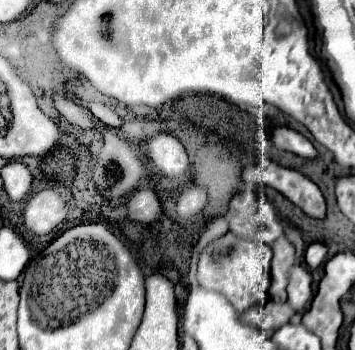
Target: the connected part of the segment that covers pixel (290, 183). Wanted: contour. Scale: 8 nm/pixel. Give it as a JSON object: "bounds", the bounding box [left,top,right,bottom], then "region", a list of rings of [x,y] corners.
{"bounds":[252,161,326,219],"region":[[[262,161],[252,169],[254,181],[264,183],[268,187],[274,187],[280,191],[288,201],[292,201],[296,207],[300,207],[308,217],[312,219],[326,219],[326,201],[320,193],[320,189],[302,173],[278,167],[272,161]]]}

